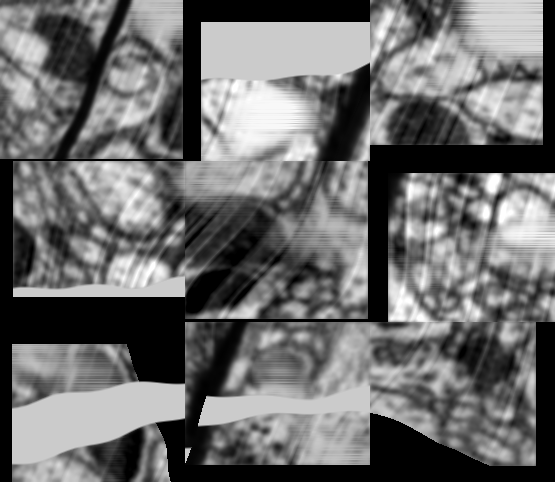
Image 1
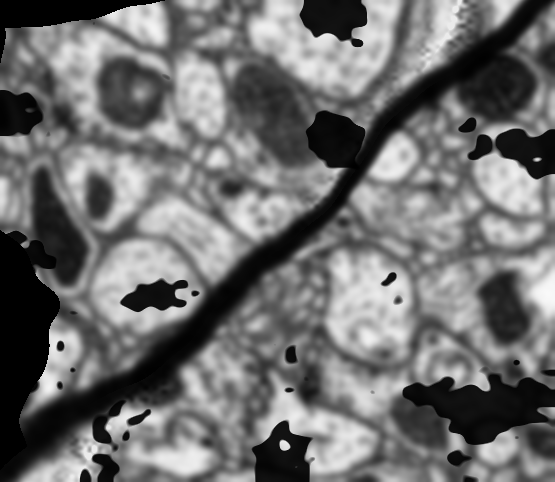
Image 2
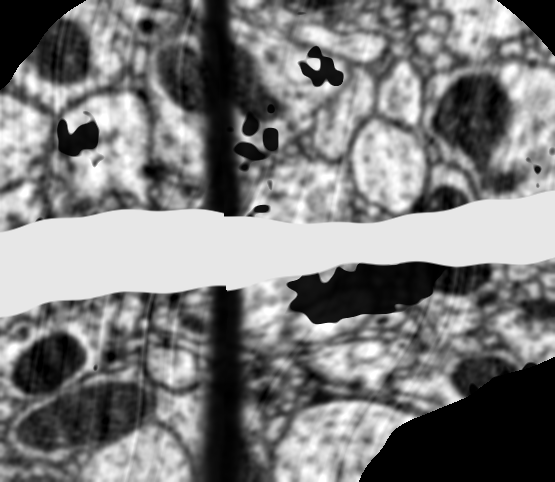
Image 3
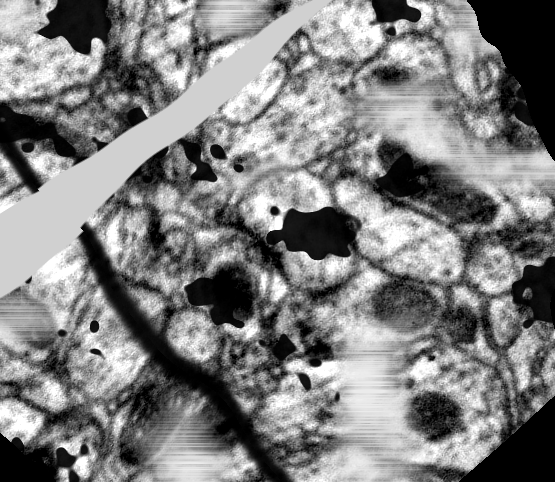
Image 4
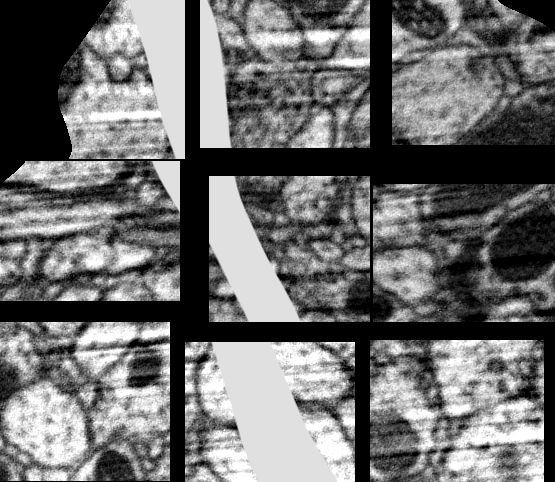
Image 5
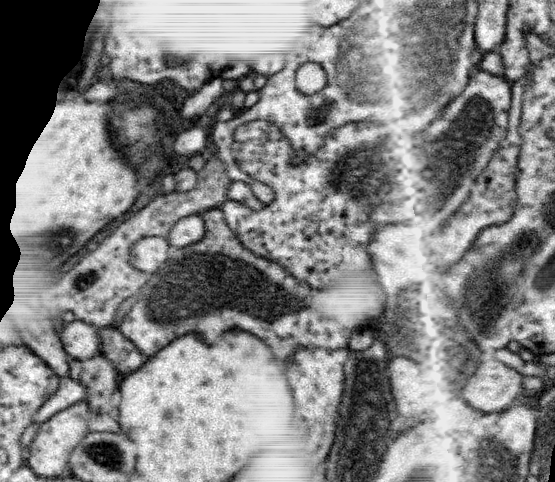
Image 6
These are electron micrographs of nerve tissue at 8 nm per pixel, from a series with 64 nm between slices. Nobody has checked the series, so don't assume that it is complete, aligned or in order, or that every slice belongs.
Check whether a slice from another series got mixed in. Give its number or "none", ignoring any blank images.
6

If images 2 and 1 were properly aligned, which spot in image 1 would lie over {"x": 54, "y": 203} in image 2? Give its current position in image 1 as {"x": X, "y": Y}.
{"x": 84, "y": 351}

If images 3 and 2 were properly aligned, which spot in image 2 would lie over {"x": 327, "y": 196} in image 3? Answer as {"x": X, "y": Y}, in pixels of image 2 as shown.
{"x": 451, "y": 199}

